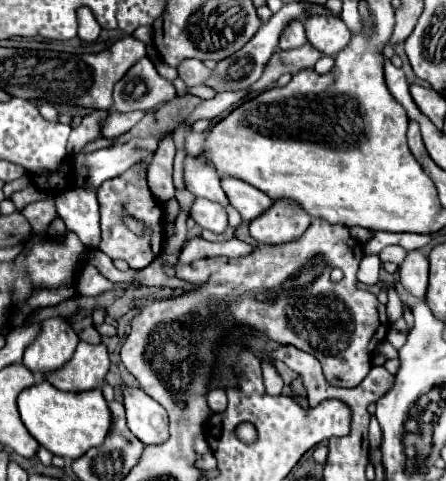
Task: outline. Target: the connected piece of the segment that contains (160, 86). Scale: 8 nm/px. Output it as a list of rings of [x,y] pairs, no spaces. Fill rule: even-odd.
[[[143,57],[143,59],[139,59],[139,61],[123,75],[123,79],[115,85],[115,89],[113,89],[113,101],[115,101],[115,103],[113,103],[113,109],[115,109],[117,113],[129,113],[129,111],[137,111],[137,109],[149,111],[149,109],[153,109],[155,105],[167,103],[167,101],[171,101],[171,99],[175,99],[175,97],[177,97],[177,91],[175,91],[173,83],[167,81],[165,77],[161,77],[161,75],[157,73],[157,69],[155,69],[155,65],[151,63],[149,57]]]

